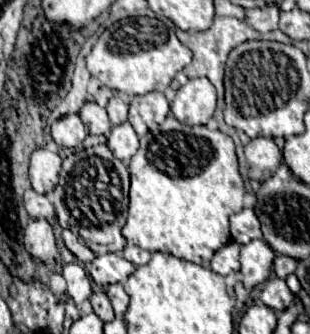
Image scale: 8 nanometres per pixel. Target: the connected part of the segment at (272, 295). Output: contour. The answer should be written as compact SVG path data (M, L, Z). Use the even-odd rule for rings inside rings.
M275 277L275 279L269 279L269 281L263 285L259 299L261 299L267 307L271 307L273 311L283 311L285 307L291 305L293 293L289 291L289 287L285 285L283 279L277 279L277 277Z

